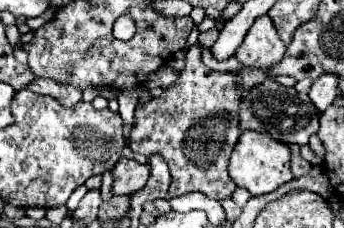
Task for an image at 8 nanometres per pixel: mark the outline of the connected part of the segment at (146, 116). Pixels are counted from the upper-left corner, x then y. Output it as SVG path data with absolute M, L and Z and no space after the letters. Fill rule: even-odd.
M194 44L186 54L186 66L178 82L164 96L136 108L130 148L144 156L154 152L164 156L172 174L168 198L188 192L202 192L218 202L232 198L236 184L230 180L226 166L242 134L238 128L238 102L240 94L234 88L234 78L228 72L206 68L200 58L200 46Z

